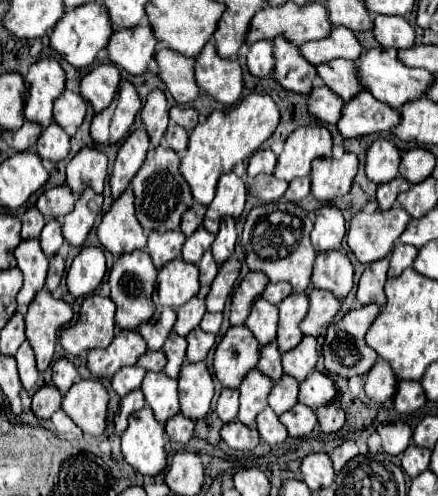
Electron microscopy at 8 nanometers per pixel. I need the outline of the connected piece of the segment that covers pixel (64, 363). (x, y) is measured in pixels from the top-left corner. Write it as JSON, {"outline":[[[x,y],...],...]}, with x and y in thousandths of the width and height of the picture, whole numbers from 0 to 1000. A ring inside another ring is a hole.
{"outline":[[[148,720],[126,728],[126,736],[121,736],[121,772],[139,788],[139,796],[148,796],[171,768],[176,768],[176,744],[167,740],[167,732],[153,728]]]}

